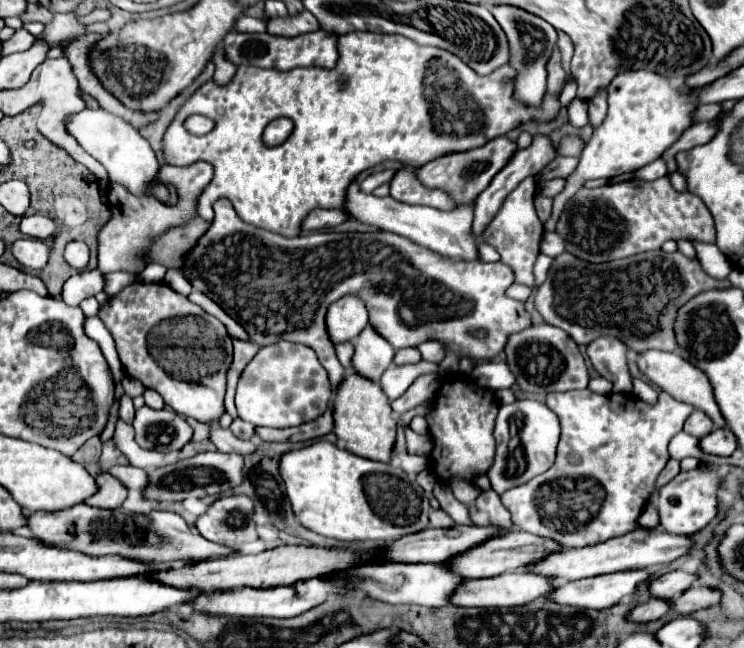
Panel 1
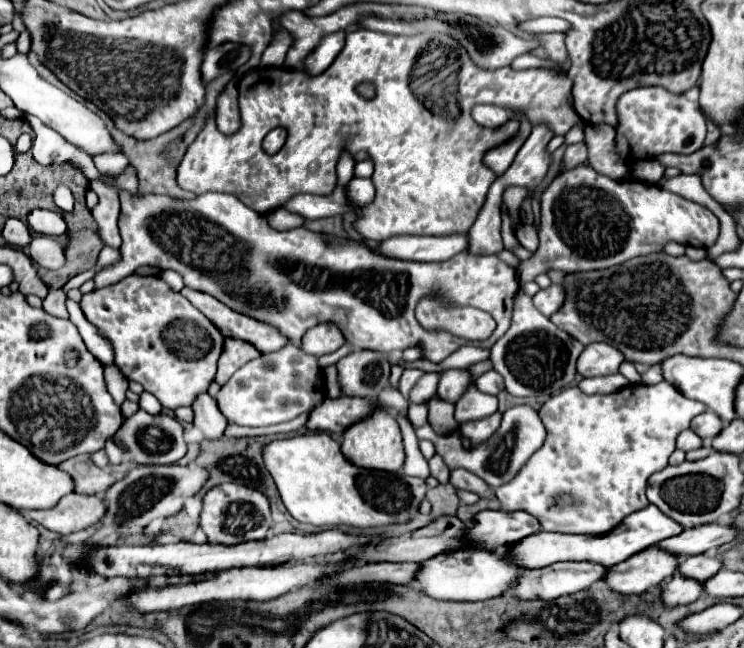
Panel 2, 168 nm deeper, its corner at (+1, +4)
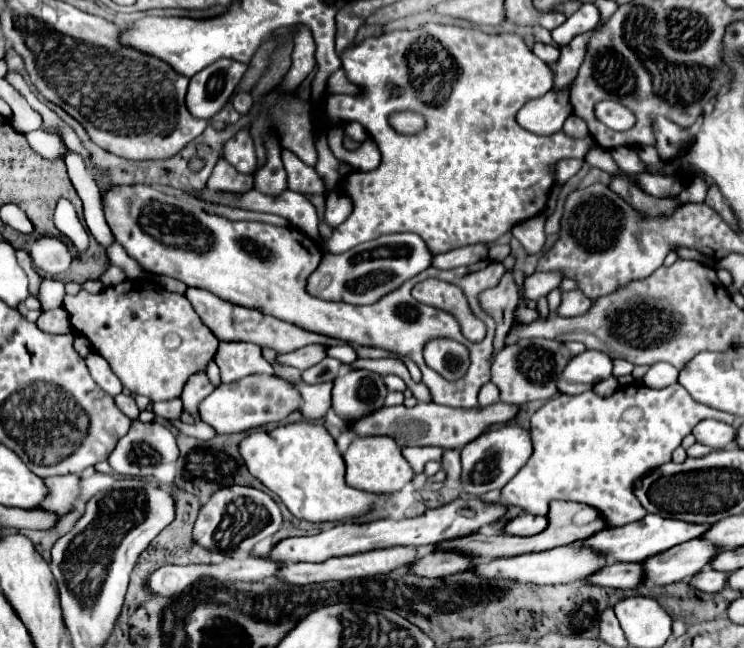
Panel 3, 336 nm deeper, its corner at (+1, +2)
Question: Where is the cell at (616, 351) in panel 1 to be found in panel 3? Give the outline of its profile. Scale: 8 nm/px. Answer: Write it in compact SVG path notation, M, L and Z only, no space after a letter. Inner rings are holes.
M587 349L575 355L559 381L559 391L577 395L589 391L595 383L612 375L612 359L597 349Z

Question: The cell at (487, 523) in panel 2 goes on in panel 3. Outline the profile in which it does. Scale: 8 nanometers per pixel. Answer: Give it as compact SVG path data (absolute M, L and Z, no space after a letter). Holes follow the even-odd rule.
M523 513L511 521L505 523L505 533L507 535L537 535L547 527L547 517L535 517L529 513Z

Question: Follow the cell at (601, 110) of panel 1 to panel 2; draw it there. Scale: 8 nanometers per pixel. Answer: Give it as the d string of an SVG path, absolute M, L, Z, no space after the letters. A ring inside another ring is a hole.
M589 125L585 129L585 143L589 149L589 165L611 179L625 181L631 177L629 165L621 163L617 151L613 151L613 135L615 129L609 125Z

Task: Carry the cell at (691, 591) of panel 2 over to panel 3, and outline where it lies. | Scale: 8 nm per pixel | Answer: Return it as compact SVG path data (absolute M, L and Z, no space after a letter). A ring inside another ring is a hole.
M701 569L701 573L693 575L693 579L689 581L689 585L693 585L693 589L703 591L703 593L717 593L725 587L725 573L717 573L713 569Z

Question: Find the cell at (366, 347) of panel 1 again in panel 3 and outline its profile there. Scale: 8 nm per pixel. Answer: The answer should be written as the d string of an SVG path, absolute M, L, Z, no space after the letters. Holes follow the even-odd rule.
M351 369L333 381L333 409L343 423L381 409L385 395L387 387L383 377L367 369Z

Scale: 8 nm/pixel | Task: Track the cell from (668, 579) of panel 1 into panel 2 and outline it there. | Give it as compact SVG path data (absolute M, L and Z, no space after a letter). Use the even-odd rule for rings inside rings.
M699 553L693 557L687 557L681 561L679 565L679 573L693 577L697 581L707 581L711 579L715 573L719 573L723 569L723 559L707 555L707 553Z

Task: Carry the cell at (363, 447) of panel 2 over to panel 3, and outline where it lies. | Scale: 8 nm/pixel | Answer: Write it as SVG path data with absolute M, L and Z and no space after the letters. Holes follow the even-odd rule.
M355 437L343 453L343 459L347 467L345 481L355 489L365 489L371 493L397 493L415 475L401 453L401 447L391 437Z

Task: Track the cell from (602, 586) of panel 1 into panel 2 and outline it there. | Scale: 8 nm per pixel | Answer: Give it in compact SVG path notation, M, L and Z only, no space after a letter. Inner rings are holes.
M649 547L641 551L641 555L633 555L633 559L613 565L605 575L605 581L613 591L623 595L645 593L647 589L673 577L677 567L677 555L659 547Z

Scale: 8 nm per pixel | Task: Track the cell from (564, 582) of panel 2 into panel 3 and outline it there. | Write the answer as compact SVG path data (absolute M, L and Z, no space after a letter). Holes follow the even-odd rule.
M613 563L591 573L585 583L613 589L633 589L643 581L641 563Z

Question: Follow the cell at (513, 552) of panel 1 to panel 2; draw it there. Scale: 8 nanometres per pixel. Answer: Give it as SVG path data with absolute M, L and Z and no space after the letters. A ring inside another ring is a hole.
M647 505L645 509L635 511L629 517L625 517L613 531L609 531L605 535L565 535L565 533L539 531L535 535L521 539L517 545L513 545L509 549L509 555L515 563L521 563L527 569L539 569L539 567L551 565L551 563L559 563L559 561L593 561L593 563L601 563L605 567L613 567L615 563L621 563L621 561L629 559L631 555L635 555L663 539L675 537L681 531L683 531L683 527L677 521L663 515L655 505Z

